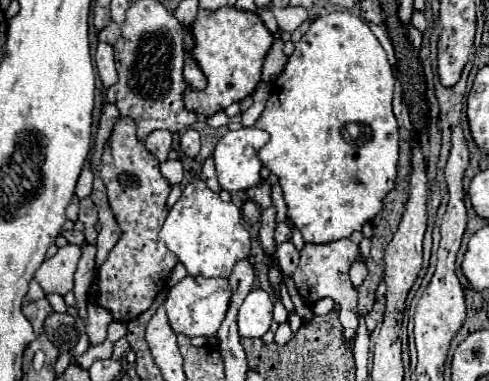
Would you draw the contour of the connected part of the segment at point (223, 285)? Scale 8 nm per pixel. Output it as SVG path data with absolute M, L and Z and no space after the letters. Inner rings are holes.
M186 275L180 283L176 283L170 289L164 307L168 311L168 319L174 333L184 333L186 337L198 337L198 335L212 337L216 335L216 331L220 329L220 323L224 321L224 315L230 307L230 297L232 297L232 287L226 277L206 279L200 275L198 277Z

